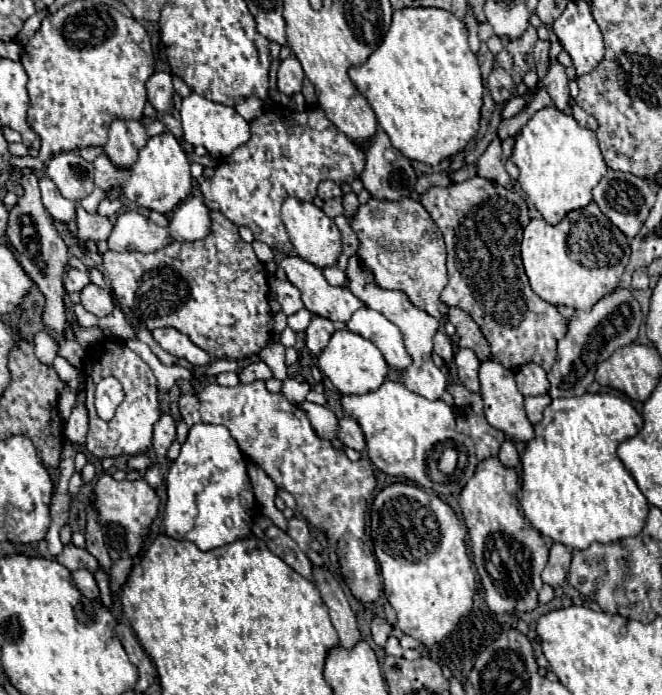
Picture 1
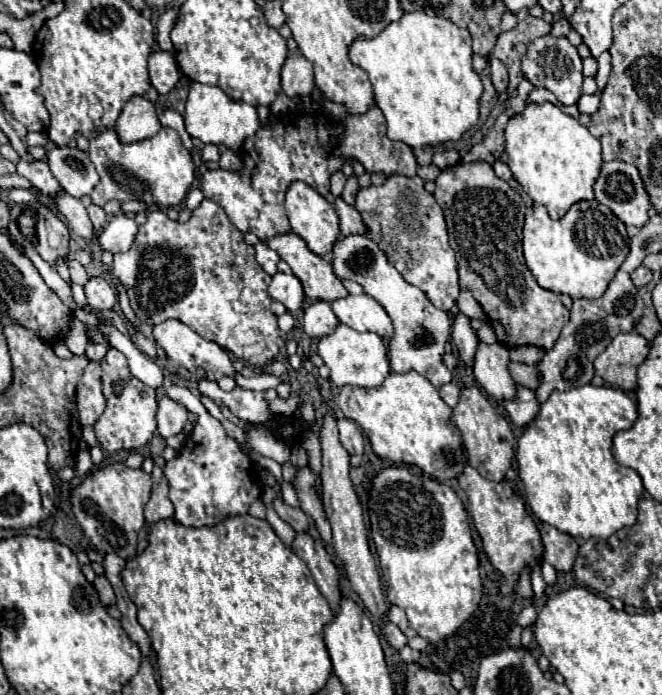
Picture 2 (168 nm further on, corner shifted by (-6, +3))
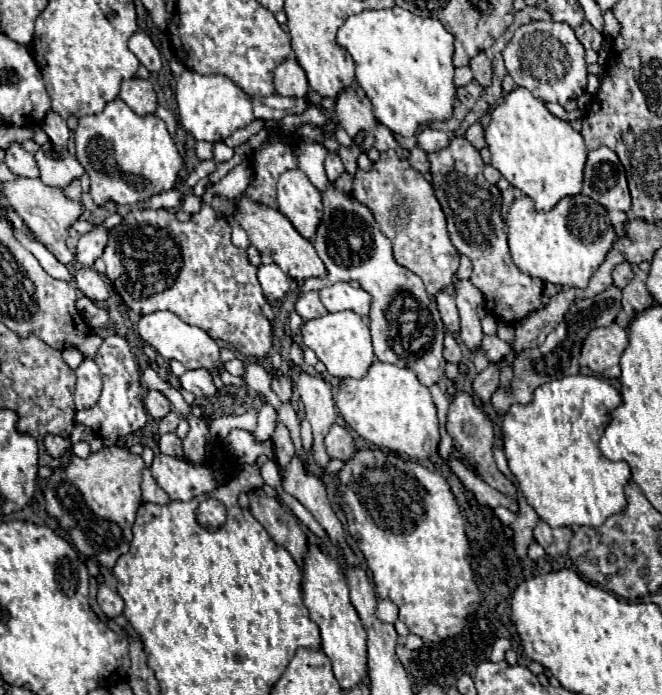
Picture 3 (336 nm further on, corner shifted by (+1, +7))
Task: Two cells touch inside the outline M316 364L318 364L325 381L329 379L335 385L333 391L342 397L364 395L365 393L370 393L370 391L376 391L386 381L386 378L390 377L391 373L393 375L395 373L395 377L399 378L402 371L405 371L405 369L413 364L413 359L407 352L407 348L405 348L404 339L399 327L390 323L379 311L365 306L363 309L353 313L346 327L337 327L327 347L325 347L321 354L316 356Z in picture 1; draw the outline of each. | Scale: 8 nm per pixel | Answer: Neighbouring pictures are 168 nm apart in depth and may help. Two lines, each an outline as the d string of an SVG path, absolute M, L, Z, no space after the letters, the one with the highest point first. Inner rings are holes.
M367 306L357 310L345 328L374 343L395 377L399 378L402 371L413 364L413 359L405 348L401 330L379 311Z
M337 327L333 332L327 347L316 356L316 364L318 364L325 381L329 379L335 385L333 391L340 394L341 397L364 395L370 391L376 391L392 373L383 354L374 343L357 333L352 333L345 327Z

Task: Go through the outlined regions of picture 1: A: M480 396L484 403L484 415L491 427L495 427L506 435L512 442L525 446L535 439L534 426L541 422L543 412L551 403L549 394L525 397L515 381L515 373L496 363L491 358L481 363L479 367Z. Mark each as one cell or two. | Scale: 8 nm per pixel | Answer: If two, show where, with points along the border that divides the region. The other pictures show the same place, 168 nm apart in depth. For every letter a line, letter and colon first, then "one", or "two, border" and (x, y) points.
A: two, border (525, 397), (523, 400), (524, 410), (526, 417), (533, 426)

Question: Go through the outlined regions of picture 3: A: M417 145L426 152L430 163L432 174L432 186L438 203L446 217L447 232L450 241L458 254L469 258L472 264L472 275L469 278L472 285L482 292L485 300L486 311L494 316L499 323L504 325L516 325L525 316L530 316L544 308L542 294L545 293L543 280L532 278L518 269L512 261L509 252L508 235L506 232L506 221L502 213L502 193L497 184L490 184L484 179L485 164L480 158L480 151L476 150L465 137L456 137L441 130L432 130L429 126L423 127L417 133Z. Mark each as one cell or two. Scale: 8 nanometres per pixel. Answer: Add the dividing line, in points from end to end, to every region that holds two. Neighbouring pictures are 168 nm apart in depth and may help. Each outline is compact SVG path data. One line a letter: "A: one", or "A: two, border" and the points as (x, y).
A: two, border (452, 135), (450, 141), (444, 147), (426, 154)

